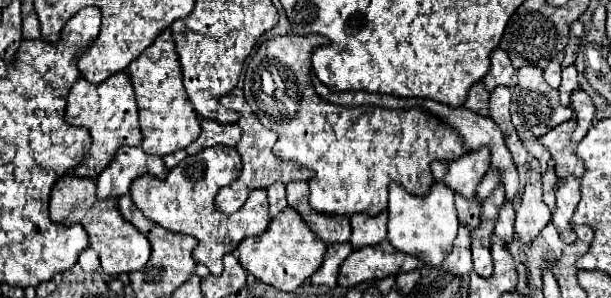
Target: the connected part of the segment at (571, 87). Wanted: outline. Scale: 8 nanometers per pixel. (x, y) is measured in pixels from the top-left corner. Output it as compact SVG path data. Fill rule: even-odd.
M574 65L570 67L564 67L562 69L562 85L558 87L560 91L560 103L562 105L570 105L570 95L578 89L578 71Z

